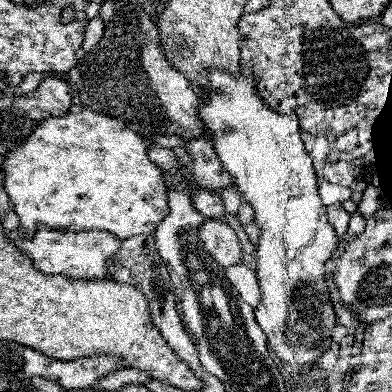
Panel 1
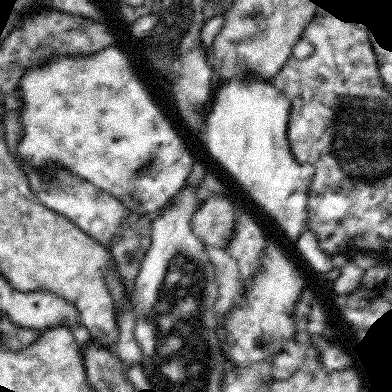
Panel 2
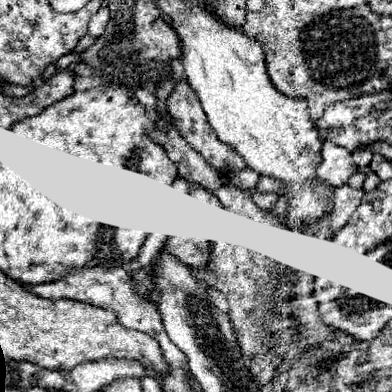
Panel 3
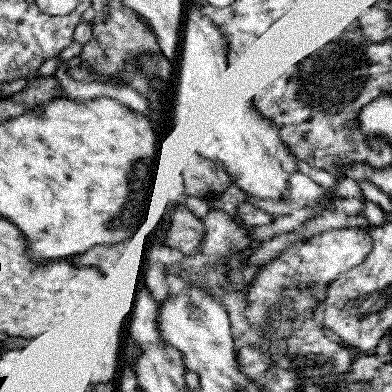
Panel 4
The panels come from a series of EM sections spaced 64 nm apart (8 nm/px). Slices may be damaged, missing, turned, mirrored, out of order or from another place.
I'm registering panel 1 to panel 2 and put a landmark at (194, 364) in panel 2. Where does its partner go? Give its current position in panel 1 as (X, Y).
(262, 381)

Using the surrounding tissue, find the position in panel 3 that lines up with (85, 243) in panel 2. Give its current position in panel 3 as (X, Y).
(94, 311)

